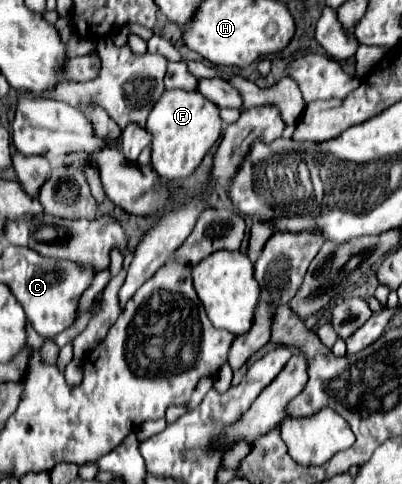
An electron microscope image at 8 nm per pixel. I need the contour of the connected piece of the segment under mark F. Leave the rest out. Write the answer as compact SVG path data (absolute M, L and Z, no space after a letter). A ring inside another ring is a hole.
M165 90L151 116L147 118L147 130L153 134L153 168L163 180L181 180L195 172L209 148L221 136L219 106L207 100L199 90Z

